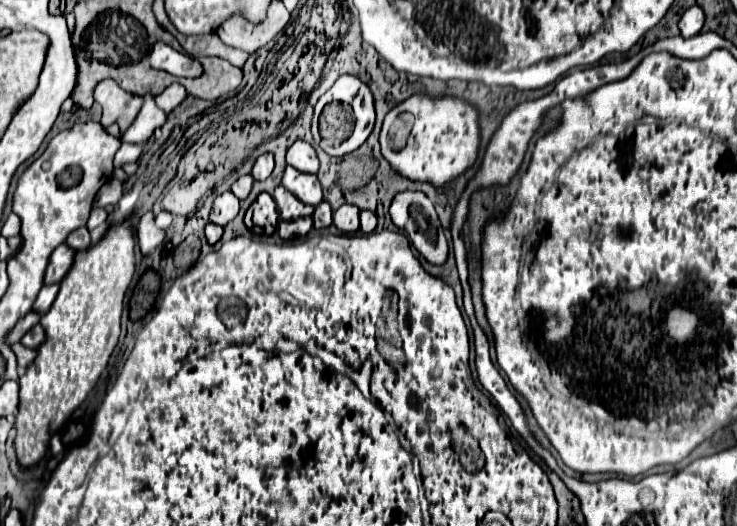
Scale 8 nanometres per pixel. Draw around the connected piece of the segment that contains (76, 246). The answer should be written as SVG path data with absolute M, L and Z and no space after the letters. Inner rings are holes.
M78 228L72 234L68 234L66 244L72 250L84 250L84 248L88 248L88 244L90 244L90 232L88 232L88 228Z

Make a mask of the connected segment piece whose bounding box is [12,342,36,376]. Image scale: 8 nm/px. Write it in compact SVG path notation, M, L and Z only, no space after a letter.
M20 342L18 344L12 344L12 350L14 350L14 354L16 354L16 360L18 360L18 376L22 376L24 374L24 370L28 368L28 364L36 358L34 354L36 354L36 350L28 350L26 346L22 346Z

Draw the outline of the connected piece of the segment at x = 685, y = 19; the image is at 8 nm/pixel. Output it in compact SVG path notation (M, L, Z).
M700 6L688 8L688 10L682 14L680 22L678 22L680 34L682 34L684 38L692 38L692 36L700 34L702 26L704 26L704 12L702 12Z

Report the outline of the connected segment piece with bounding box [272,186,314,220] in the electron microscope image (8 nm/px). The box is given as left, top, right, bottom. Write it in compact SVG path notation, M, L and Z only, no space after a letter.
M278 186L274 190L274 202L278 206L280 218L282 220L292 220L292 218L302 218L302 216L312 216L314 206L308 206L304 202L300 202L294 194L290 194L284 186Z

